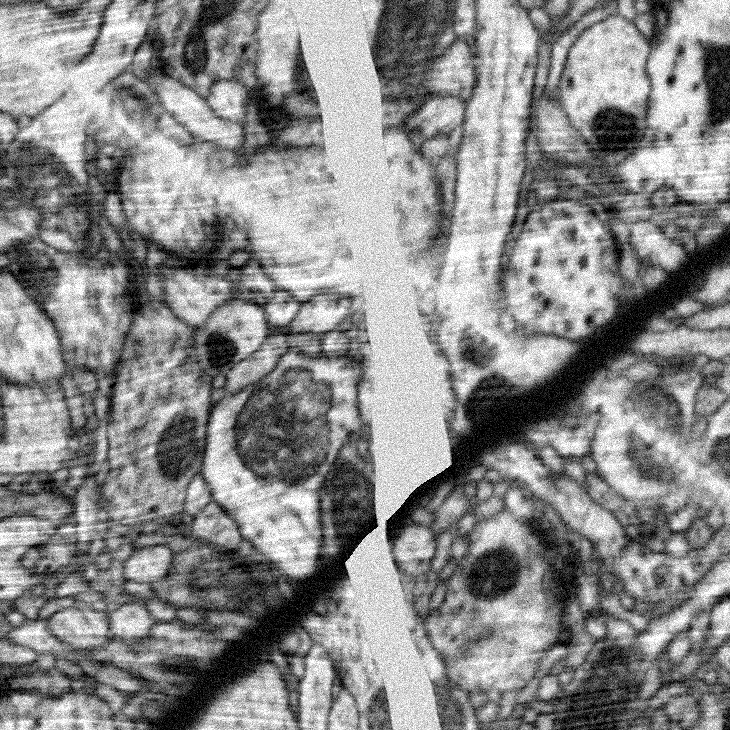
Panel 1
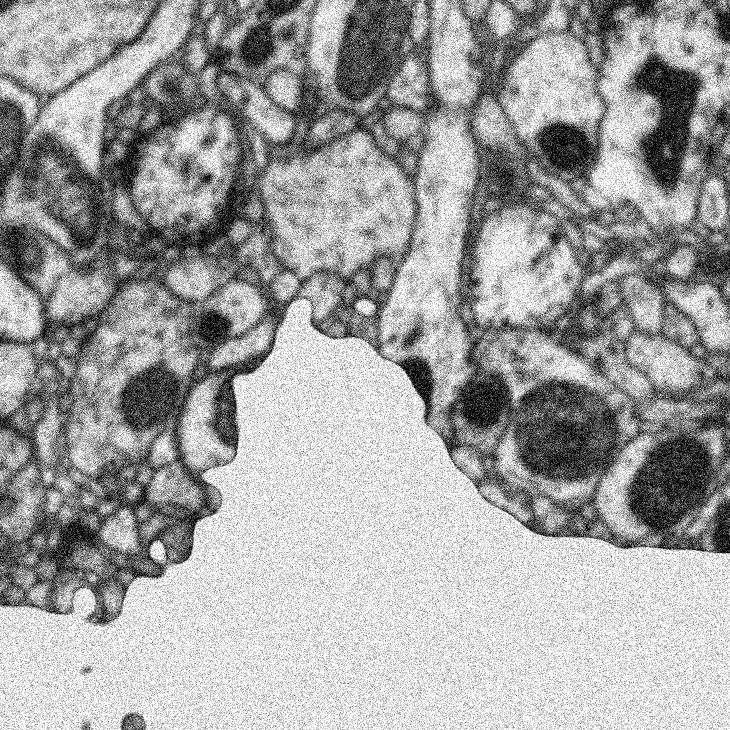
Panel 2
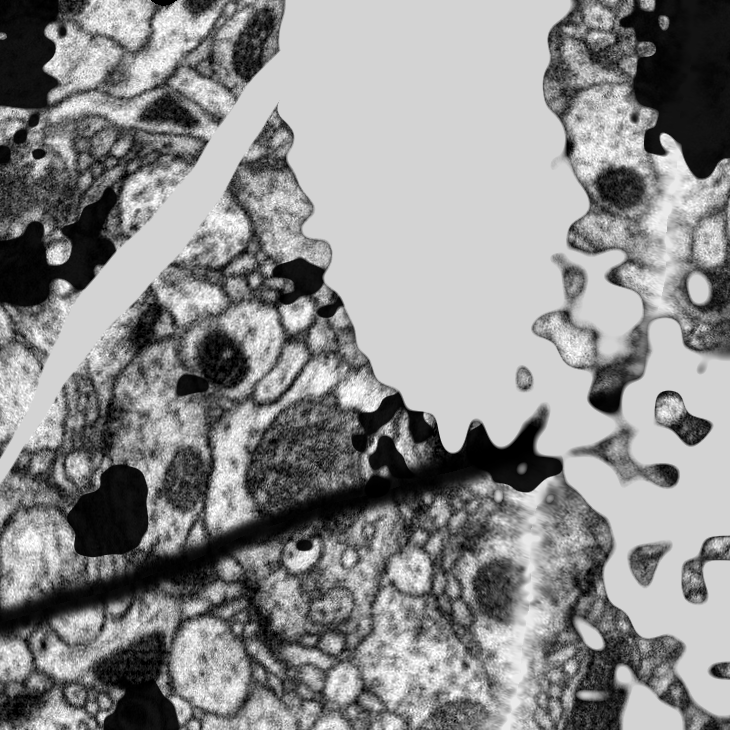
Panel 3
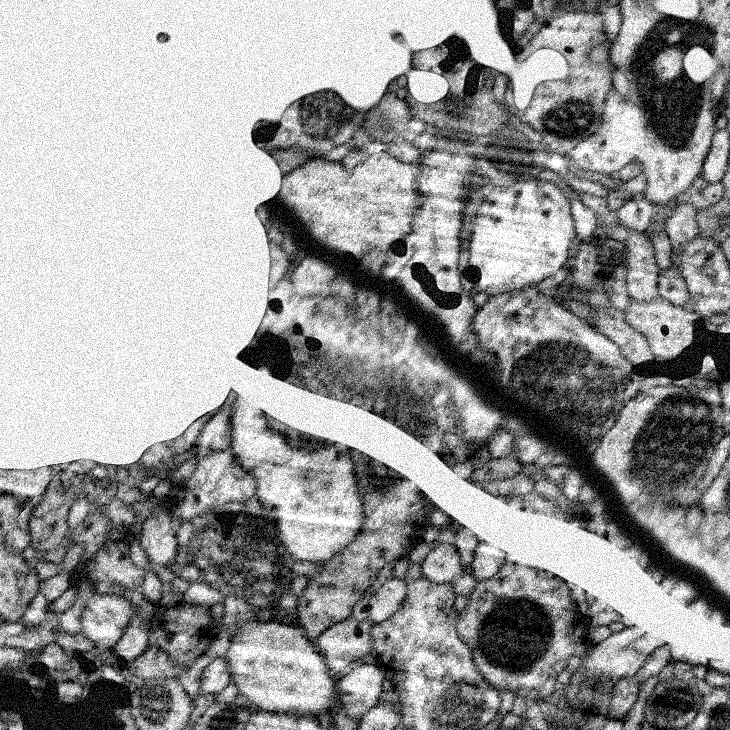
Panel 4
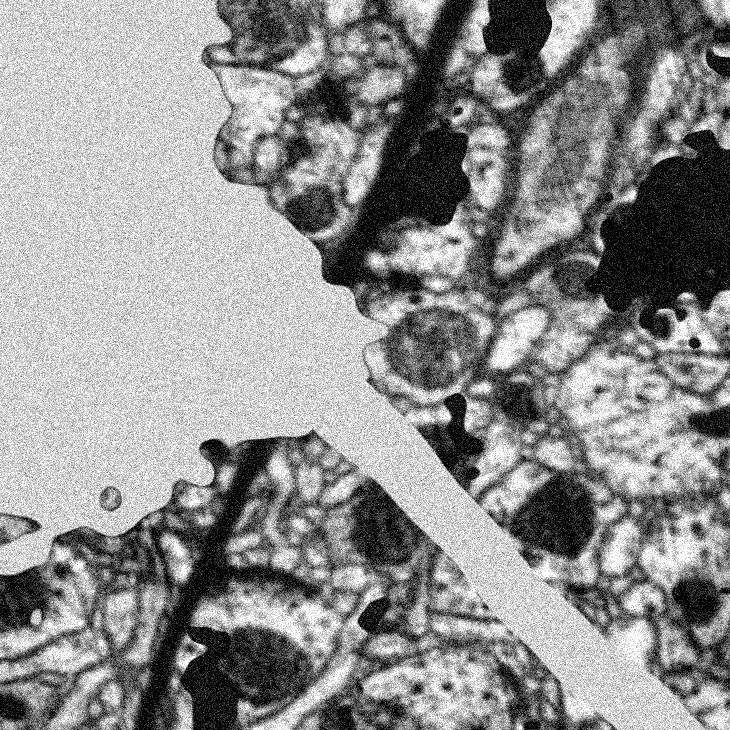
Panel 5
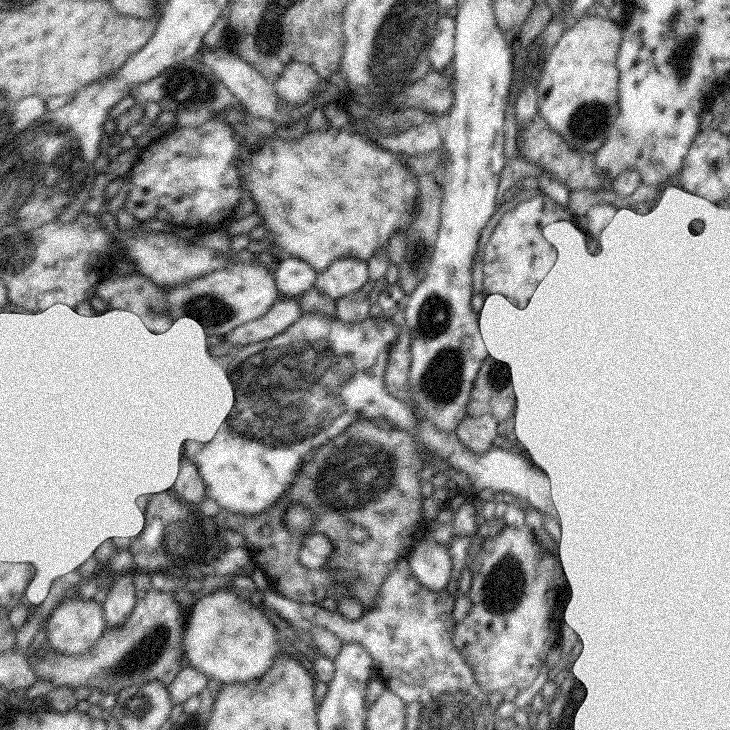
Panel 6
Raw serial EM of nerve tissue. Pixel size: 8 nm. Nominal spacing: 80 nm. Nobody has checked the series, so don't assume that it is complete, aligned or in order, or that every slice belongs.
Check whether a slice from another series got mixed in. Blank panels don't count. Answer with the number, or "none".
5

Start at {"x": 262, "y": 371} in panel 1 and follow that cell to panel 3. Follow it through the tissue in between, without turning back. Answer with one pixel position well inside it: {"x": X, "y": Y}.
{"x": 293, "y": 359}

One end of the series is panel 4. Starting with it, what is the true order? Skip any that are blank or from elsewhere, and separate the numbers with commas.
4, 2, 1, 6, 3

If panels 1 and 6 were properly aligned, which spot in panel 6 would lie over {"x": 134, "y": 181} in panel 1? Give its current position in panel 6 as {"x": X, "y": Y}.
{"x": 153, "y": 162}

